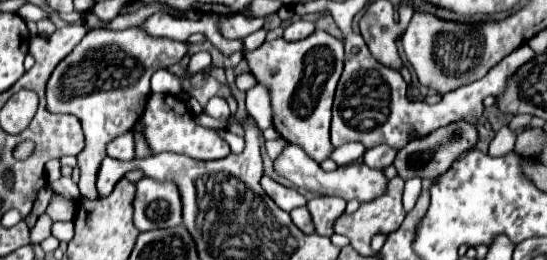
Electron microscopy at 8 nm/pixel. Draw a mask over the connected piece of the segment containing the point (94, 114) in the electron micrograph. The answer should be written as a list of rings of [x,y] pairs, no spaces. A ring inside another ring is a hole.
[[[129,27],[123,31],[93,29],[55,67],[47,83],[47,109],[53,113],[73,113],[81,121],[85,133],[85,149],[77,155],[81,195],[89,199],[97,197],[95,175],[101,161],[107,157],[107,143],[117,135],[133,131],[151,95],[151,75],[179,63],[187,55],[187,49],[187,41],[155,37],[143,27]]]

